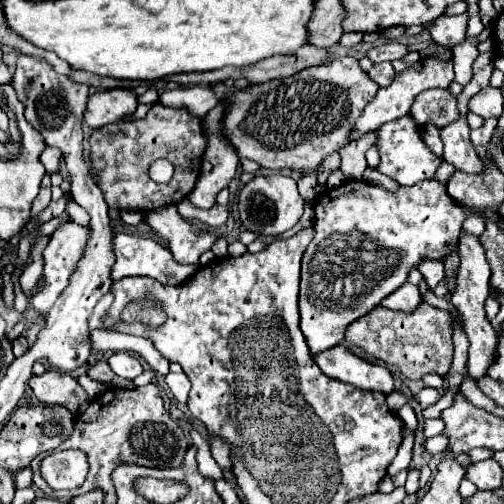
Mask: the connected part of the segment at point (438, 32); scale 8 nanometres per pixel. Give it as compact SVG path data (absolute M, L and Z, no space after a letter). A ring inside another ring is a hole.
M467 15L457 17L439 17L435 25L429 29L431 37L439 45L459 45L465 39L467 31Z

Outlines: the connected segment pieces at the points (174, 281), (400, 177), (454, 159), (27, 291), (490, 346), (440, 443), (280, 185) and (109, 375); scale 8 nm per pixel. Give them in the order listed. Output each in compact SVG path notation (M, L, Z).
M113 231L113 253L115 253L115 265L111 269L111 281L131 277L131 275L147 275L147 277L153 277L153 279L157 279L161 283L167 283L167 285L179 285L189 275L193 275L193 271L197 269L197 265L181 265L181 263L173 261L171 251L161 247L153 239L115 233L115 231Z
M409 115L385 123L375 132L379 133L377 145L379 145L379 153L381 153L381 161L377 165L379 173L395 179L401 185L415 185L415 183L419 183L423 179L431 179L435 175L435 171L441 163L441 157L437 157L423 143L423 139L419 137L419 131L415 127L415 121Z
M461 115L459 121L453 121L441 129L443 139L443 159L453 163L459 171L477 175L483 173L483 161L477 157L473 143L469 141L469 125L467 117Z
M41 237L41 239L37 241L37 245L35 245L35 249L33 249L33 263L31 263L29 267L25 267L23 273L21 273L21 277L19 277L21 291L23 291L23 295L25 295L27 299L31 297L31 293L33 293L33 289L35 289L35 285L37 285L37 279L41 277L39 253L41 253L41 249L45 247L45 243L47 243L47 237Z
M463 235L461 243L459 243L459 255L461 255L461 265L459 265L459 273L457 273L457 287L451 293L451 305L461 313L463 317L463 329L469 337L469 365L467 365L467 373L473 379L481 379L485 377L487 367L493 363L495 357L495 347L497 347L497 335L489 323L489 319L485 317L485 299L489 297L489 263L485 259L485 251L479 243L479 237L475 235Z
M435 435L435 437L427 439L427 443L425 443L429 453L441 453L441 451L445 451L445 445L447 445L447 437L445 435Z
M271 173L271 175L259 175L253 181L249 181L241 195L239 195L239 217L247 229L251 229L257 235L281 235L287 229L291 229L299 217L303 215L303 199L297 191L297 183L291 175L283 173Z
M101 359L101 361L97 361L93 367L89 367L89 369L87 369L87 375L89 375L91 379L95 379L95 381L101 381L101 383L113 383L115 387L133 389L133 383L131 383L129 379L117 377L117 375L111 371L111 367L109 367L109 363L107 363L105 359Z

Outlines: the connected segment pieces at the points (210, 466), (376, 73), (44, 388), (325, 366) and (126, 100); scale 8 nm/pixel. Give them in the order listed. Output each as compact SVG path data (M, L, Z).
M195 429L191 431L191 439L193 439L193 445L199 449L199 453L197 453L197 461L199 461L199 471L201 471L201 475L203 475L203 477L209 477L209 479L213 479L213 481L217 481L219 477L223 477L221 467L219 467L217 461L211 457L207 439L201 437Z
M377 63L377 65L371 67L369 77L371 77L379 87L387 87L387 85L393 81L393 77L395 77L395 69L393 69L391 63Z
M49 369L41 377L31 377L29 387L35 397L47 405L65 405L73 415L81 415L89 407L89 395L67 373Z
M345 345L327 349L321 355L317 353L313 359L319 365L319 369L327 373L327 377L333 377L337 381L351 383L365 391L381 391L385 395L389 395L395 389L393 377L385 367L373 365L353 355Z
M133 89L95 91L87 103L85 123L93 129L99 129L107 123L121 121L123 115L129 115L135 109L137 109L137 95Z

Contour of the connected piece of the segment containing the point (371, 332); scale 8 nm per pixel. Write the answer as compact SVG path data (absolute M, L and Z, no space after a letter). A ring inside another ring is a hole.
M421 301L417 309L409 313L391 311L385 307L371 309L365 317L353 321L345 331L345 341L365 349L375 359L381 359L385 365L399 369L407 379L421 379L427 373L445 375L453 359L453 331L451 315L443 309L435 309L429 303Z

